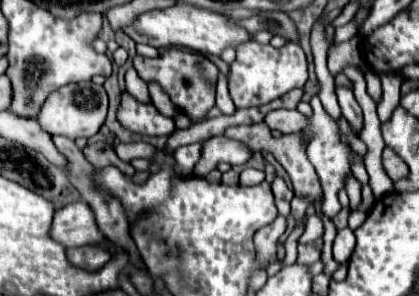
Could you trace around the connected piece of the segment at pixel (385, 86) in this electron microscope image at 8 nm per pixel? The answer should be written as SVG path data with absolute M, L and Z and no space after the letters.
M380 73L382 81L382 101L378 103L378 117L382 123L386 123L392 115L392 109L400 103L400 85L402 77L398 73Z

